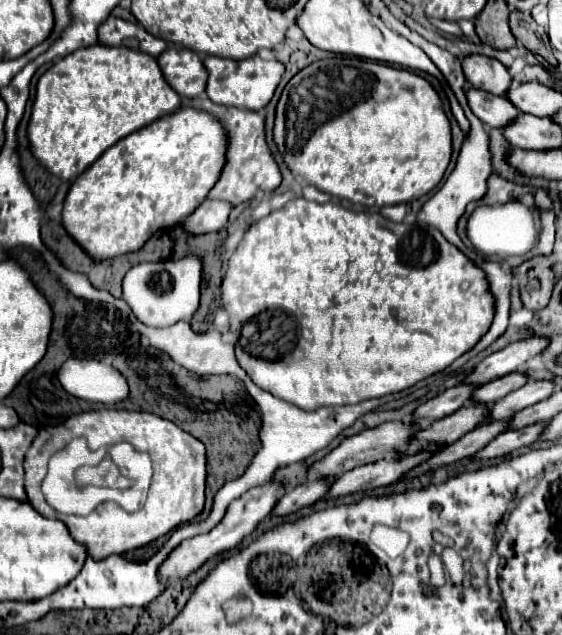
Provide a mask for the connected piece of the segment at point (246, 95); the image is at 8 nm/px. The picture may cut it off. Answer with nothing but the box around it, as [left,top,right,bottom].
[203,55,285,111]

